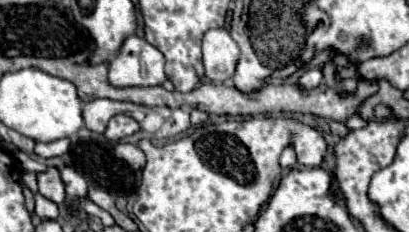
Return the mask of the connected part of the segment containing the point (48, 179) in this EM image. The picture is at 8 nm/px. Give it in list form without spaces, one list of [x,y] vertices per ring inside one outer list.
[[[50,167],[46,173],[38,173],[38,191],[54,201],[56,205],[64,203],[66,201],[66,191],[64,191],[64,183],[58,175],[58,169],[56,167]]]

